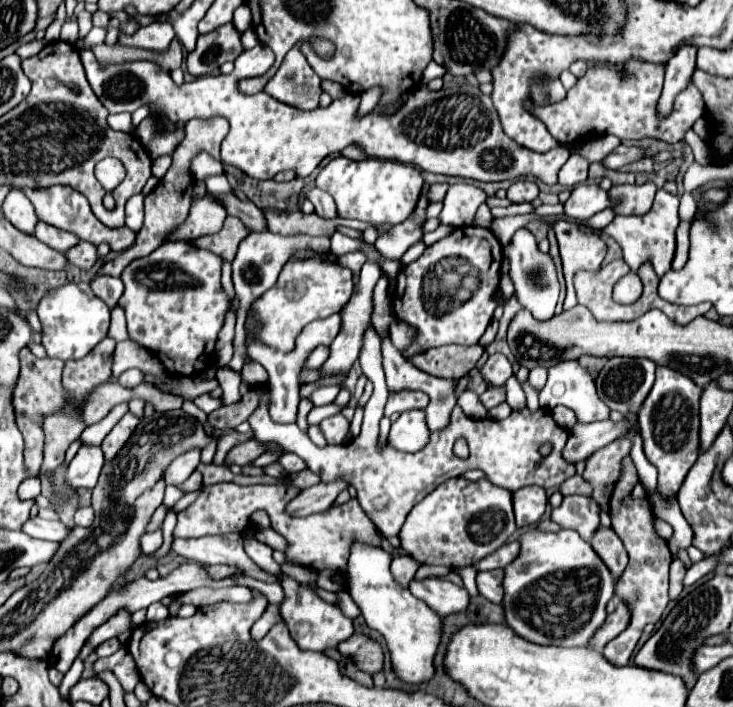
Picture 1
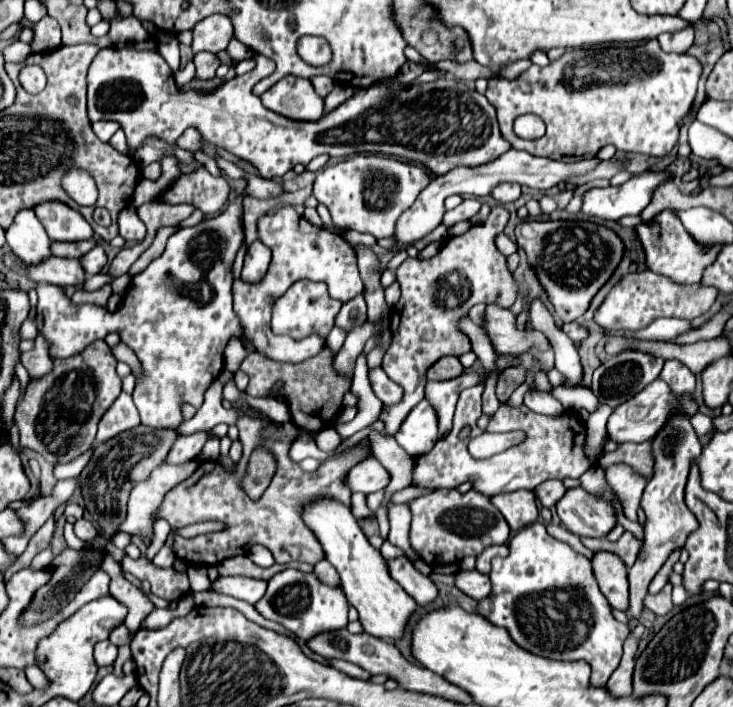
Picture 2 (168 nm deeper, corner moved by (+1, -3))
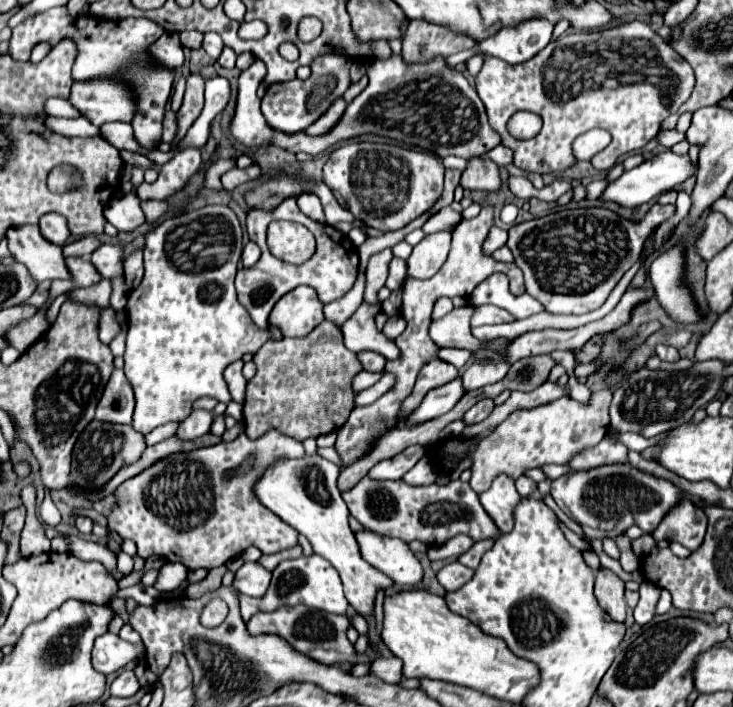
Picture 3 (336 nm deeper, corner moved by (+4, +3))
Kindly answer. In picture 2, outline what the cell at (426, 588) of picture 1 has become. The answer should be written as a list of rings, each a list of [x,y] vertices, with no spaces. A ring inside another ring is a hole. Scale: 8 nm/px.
[[[408,556],[386,560],[386,566],[392,580],[396,580],[406,590],[406,594],[416,600],[416,604],[424,606],[438,596],[438,588],[434,586],[434,582],[428,576],[420,574]]]

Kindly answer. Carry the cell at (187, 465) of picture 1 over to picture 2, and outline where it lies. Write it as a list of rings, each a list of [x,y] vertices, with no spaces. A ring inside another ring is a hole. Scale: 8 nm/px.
[[[194,432],[190,436],[178,438],[176,444],[172,446],[172,450],[168,452],[166,462],[168,464],[184,464],[184,462],[194,460],[202,452],[206,438],[208,438],[208,432]]]

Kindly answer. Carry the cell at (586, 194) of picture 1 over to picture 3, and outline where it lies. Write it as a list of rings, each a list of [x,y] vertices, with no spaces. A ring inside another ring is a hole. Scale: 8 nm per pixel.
[[[665,150],[665,152],[659,152],[653,158],[645,160],[637,168],[623,172],[615,182],[609,182],[607,188],[603,190],[601,198],[617,202],[623,208],[637,208],[637,206],[653,200],[655,196],[661,196],[663,192],[683,184],[689,176],[693,176],[693,172],[695,172],[695,168],[693,168],[693,162],[689,160],[689,156],[677,156],[675,152]]]

